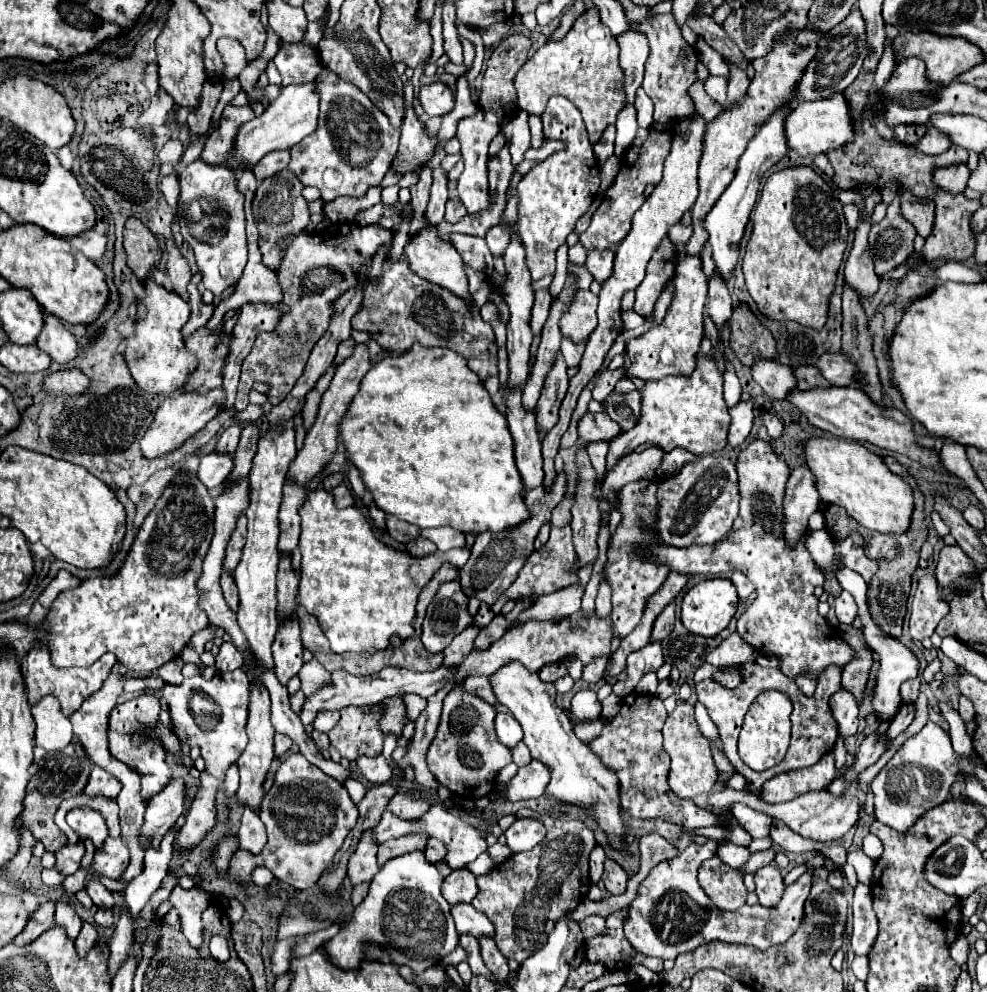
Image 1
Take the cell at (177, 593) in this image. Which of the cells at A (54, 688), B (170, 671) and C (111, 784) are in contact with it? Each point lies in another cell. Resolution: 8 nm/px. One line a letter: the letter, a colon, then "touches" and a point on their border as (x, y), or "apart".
A: touches (78, 666)
B: touches (167, 661)
C: apart

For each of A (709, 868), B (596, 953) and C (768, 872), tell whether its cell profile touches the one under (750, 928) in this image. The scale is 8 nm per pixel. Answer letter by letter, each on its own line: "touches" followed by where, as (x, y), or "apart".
A: touches (702, 862)
B: touches (626, 936)
C: touches (781, 896)

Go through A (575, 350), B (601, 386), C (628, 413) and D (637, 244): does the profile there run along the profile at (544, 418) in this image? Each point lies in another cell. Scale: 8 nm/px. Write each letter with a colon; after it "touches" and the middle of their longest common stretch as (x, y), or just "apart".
A: touches (564, 359)
B: apart
C: apart
D: touches (560, 406)

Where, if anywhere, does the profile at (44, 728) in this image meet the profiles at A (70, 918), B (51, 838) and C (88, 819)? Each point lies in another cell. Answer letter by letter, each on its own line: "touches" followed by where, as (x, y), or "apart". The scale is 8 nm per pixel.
A: apart
B: touches (62, 749)
C: apart

